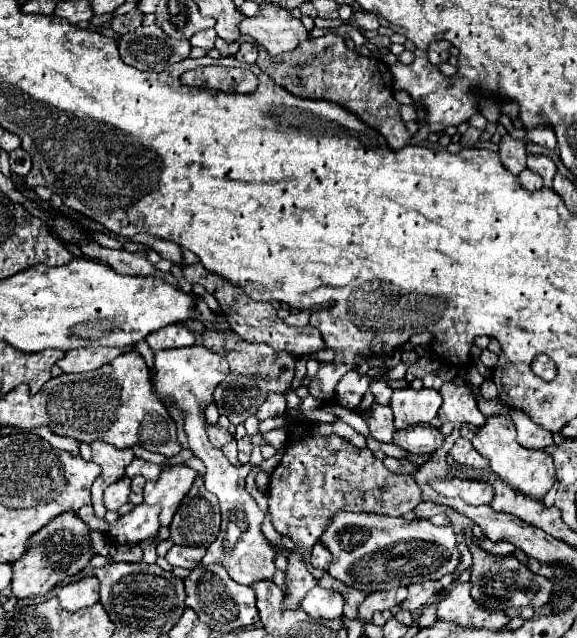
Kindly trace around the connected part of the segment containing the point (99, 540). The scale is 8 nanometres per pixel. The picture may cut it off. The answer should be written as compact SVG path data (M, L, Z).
M91 530L90 538L91 538L92 548L95 554L102 556L109 555L110 541L104 534Z

